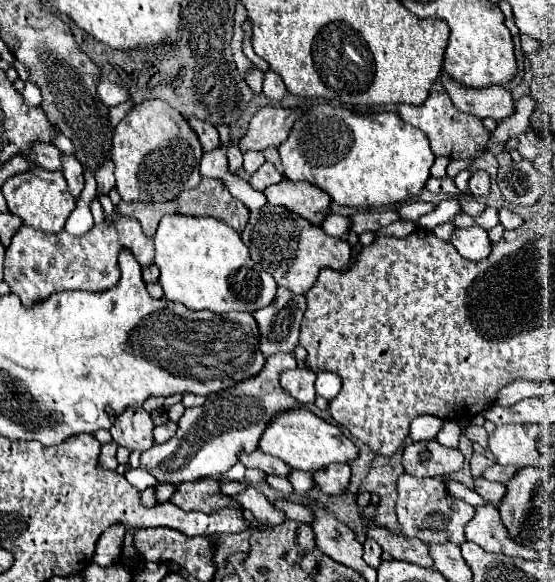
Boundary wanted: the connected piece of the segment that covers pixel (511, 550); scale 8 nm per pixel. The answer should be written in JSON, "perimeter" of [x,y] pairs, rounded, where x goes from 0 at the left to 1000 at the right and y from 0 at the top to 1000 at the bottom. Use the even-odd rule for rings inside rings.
{"perimeter":[[[865,869],[858,873],[854,893],[840,904],[840,928],[858,931],[876,948],[886,952],[912,952],[912,955],[933,955],[944,962],[966,962],[969,948],[959,942],[948,942],[941,935],[930,935],[923,921],[915,918],[912,904],[905,900],[901,880],[890,869]]]}

